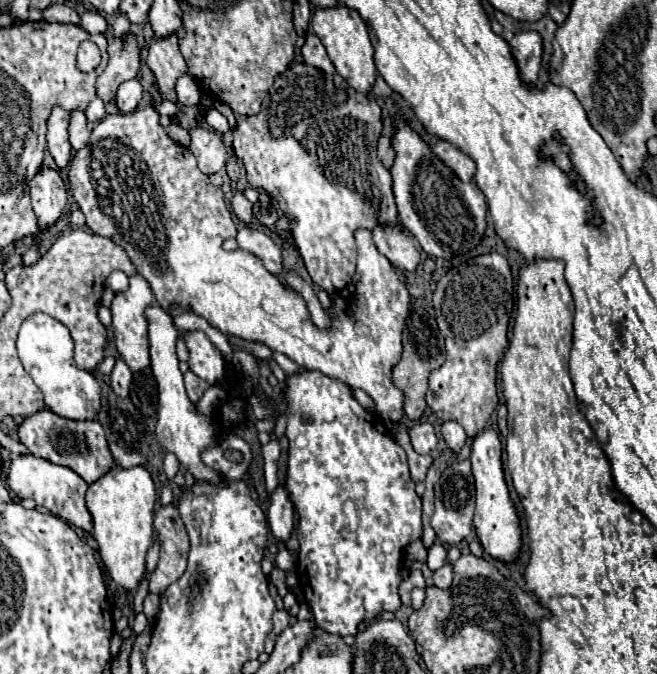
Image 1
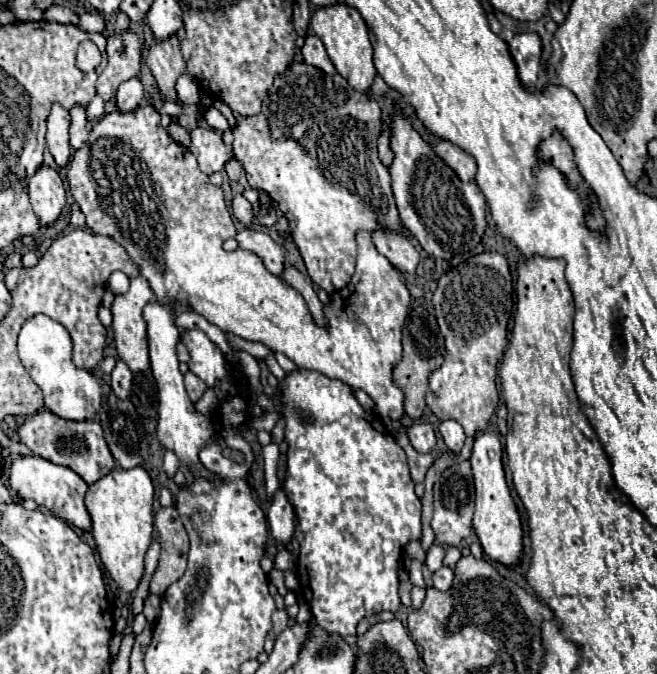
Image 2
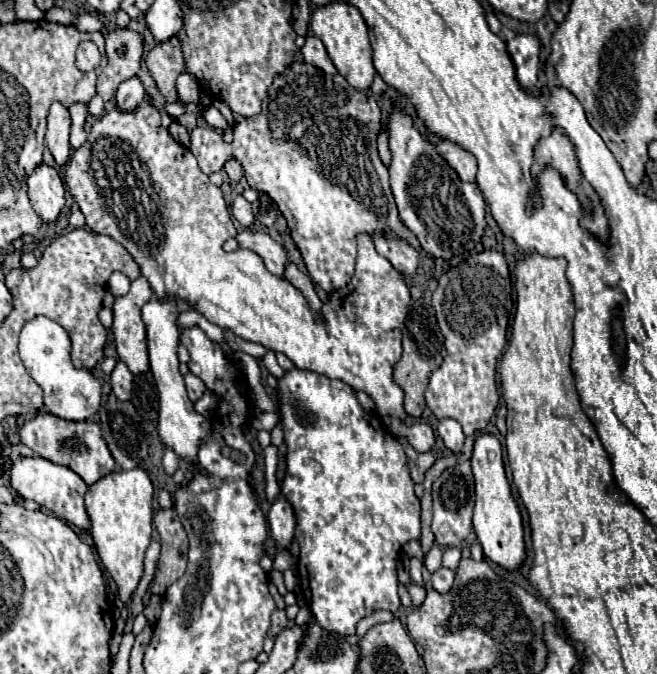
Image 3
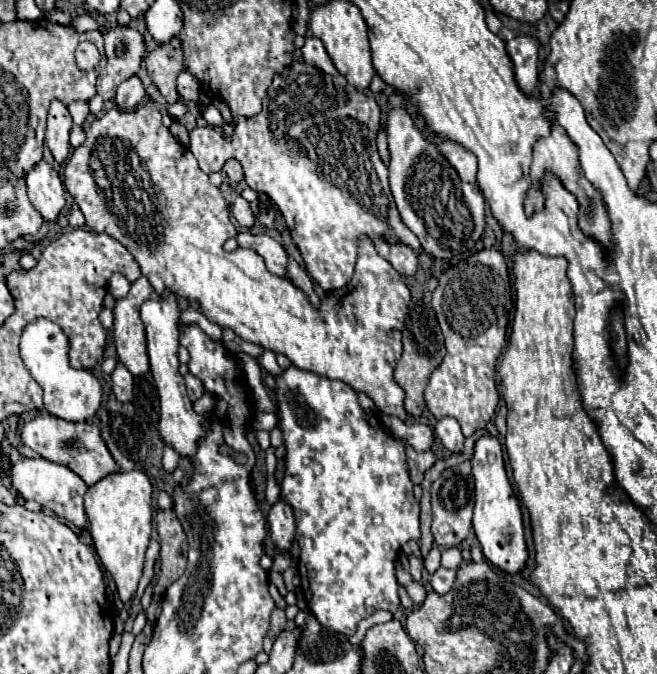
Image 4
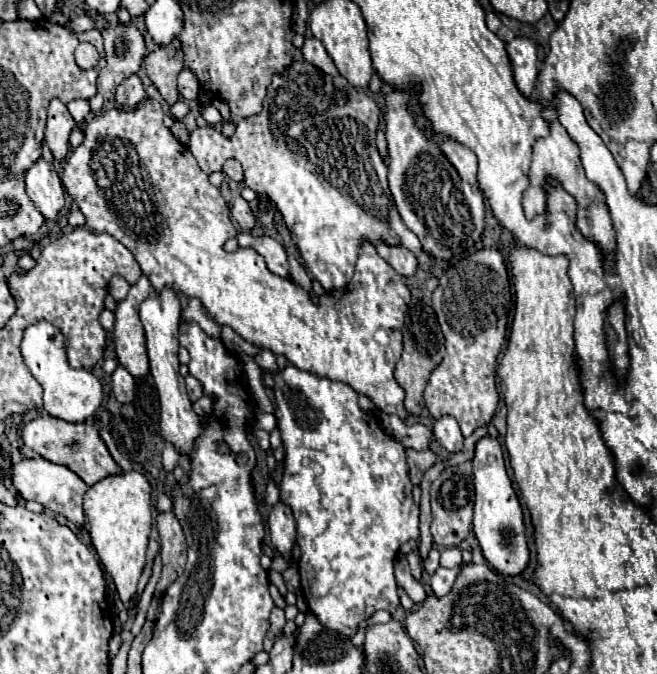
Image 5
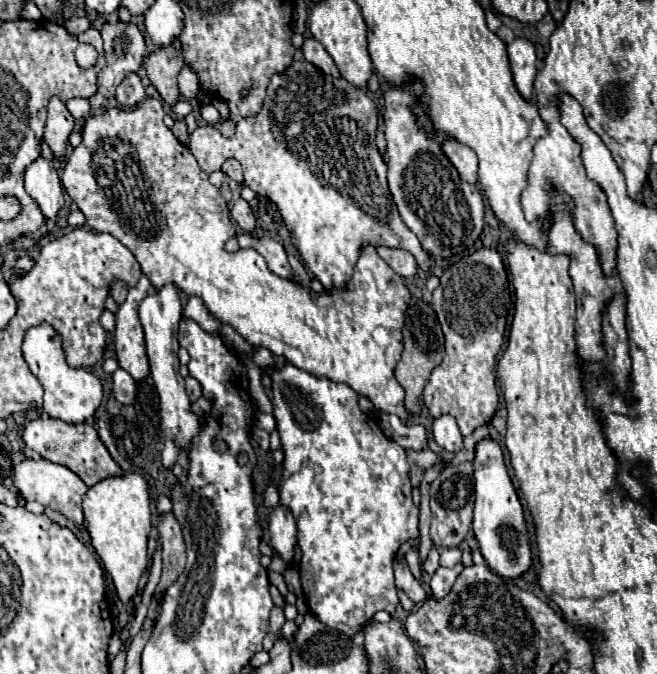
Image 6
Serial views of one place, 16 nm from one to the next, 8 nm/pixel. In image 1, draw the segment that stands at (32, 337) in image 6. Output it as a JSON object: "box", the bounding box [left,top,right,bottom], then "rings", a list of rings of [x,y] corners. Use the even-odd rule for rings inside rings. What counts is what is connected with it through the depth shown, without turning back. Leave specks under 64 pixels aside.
{"box":[18,312,100,420],"rings":[[[36,312],[24,320],[18,332],[18,356],[24,370],[32,376],[34,384],[42,390],[46,406],[62,418],[70,420],[92,420],[100,410],[100,384],[86,372],[76,368],[74,344],[68,328],[56,318]]]}

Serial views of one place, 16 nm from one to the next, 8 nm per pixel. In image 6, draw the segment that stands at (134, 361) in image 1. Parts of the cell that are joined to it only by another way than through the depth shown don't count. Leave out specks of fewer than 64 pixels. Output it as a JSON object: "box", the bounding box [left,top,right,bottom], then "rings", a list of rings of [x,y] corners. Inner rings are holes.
{"box":[114,276,152,380],"rings":[[[142,276],[138,284],[130,288],[126,300],[118,304],[118,312],[116,312],[114,344],[116,344],[118,364],[134,380],[142,380],[150,372],[146,346],[144,346],[144,330],[138,318],[138,306],[150,292],[152,292],[152,284],[146,276]]]}

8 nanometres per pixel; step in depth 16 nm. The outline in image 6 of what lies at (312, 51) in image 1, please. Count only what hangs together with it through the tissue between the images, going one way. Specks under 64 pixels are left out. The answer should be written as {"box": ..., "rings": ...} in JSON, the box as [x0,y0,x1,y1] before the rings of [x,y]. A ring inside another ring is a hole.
{"box":[302,38,340,76],"rings":[[[308,38],[302,46],[302,52],[304,52],[304,58],[314,64],[316,68],[320,68],[322,72],[330,74],[330,76],[340,76],[334,60],[330,58],[330,54],[324,50],[324,46],[316,40],[316,38]]]}

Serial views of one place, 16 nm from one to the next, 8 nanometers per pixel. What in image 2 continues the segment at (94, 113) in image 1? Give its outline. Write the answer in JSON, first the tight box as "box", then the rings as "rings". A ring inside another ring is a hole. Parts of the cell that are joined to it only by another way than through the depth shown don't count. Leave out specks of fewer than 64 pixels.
{"box":[87,98,105,121],"rings":[[[95,98],[91,102],[91,107],[87,108],[87,118],[89,121],[95,121],[101,119],[105,114],[104,101],[100,98]]]}

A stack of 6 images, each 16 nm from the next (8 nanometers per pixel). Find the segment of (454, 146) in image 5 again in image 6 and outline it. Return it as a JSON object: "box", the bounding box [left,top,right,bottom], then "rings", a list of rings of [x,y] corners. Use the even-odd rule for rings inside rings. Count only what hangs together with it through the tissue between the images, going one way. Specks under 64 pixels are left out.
{"box":[442,140,478,184],"rings":[[[444,140],[442,152],[456,166],[456,170],[464,182],[468,182],[468,184],[478,182],[478,160],[476,160],[476,154],[468,146],[464,146],[456,140]]]}

